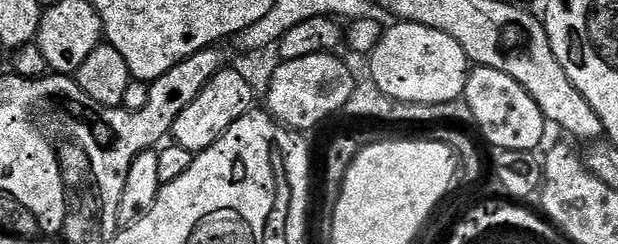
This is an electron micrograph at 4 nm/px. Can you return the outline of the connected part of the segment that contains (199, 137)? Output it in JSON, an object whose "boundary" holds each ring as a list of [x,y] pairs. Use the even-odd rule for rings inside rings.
{"boundary":[[[225,67],[204,87],[202,94],[198,94],[198,98],[194,98],[194,102],[190,102],[182,114],[178,114],[170,133],[171,139],[193,154],[205,152],[214,146],[214,142],[218,142],[218,138],[222,138],[222,134],[226,134],[226,130],[230,130],[230,126],[234,126],[234,122],[238,122],[238,118],[253,111],[252,101],[254,95],[246,79],[236,72],[235,67]]]}

